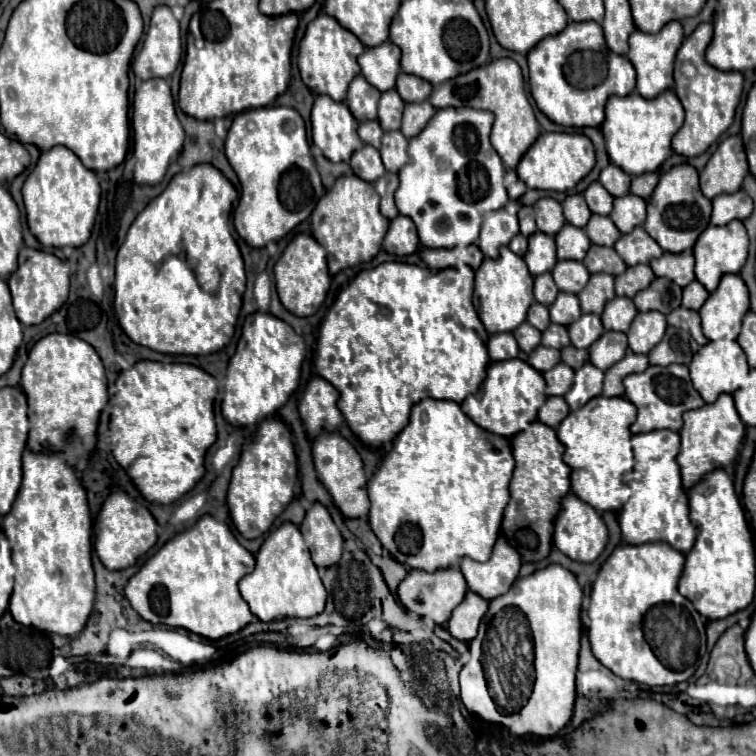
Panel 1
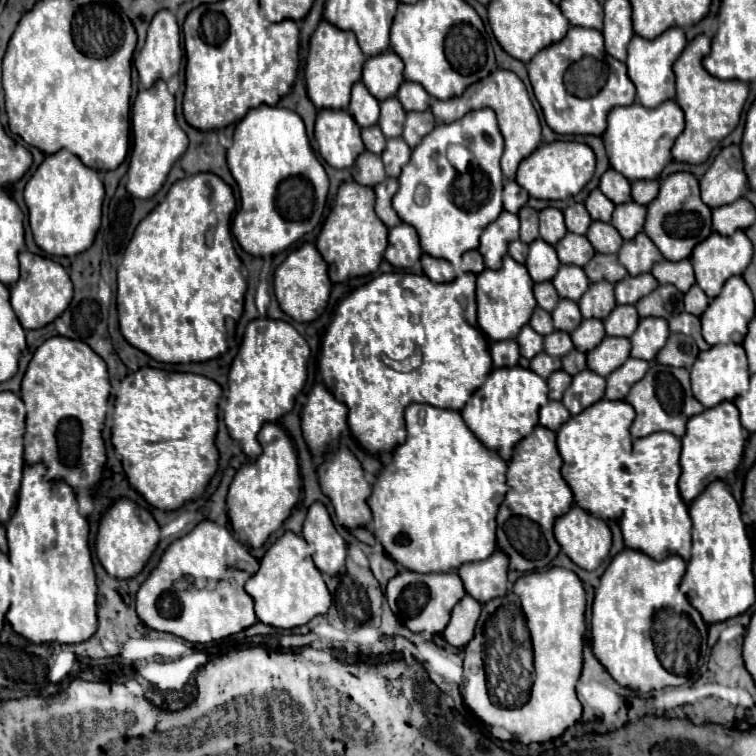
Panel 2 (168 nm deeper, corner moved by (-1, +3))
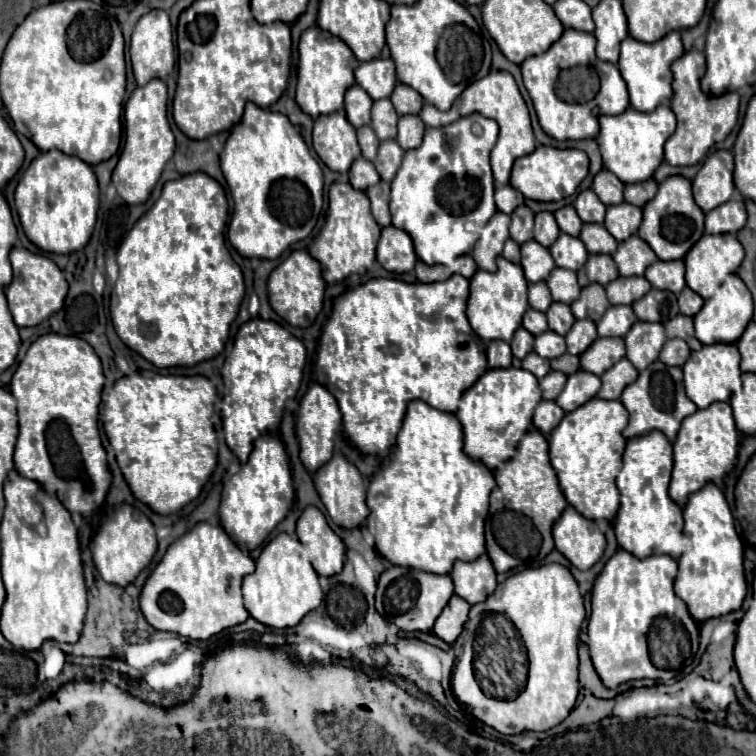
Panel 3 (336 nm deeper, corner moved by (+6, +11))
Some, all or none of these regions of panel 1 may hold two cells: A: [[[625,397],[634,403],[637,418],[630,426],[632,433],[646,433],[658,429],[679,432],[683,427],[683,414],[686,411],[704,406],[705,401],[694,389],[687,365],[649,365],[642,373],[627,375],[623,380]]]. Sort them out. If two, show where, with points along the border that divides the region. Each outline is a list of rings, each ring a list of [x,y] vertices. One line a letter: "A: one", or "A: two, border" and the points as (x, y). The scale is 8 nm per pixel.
A: one

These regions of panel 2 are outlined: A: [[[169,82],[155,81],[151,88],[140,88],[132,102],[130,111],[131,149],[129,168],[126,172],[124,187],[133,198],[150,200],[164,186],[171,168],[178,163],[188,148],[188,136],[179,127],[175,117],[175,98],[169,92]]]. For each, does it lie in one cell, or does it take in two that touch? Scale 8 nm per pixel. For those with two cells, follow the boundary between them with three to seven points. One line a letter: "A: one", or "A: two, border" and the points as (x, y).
A: one

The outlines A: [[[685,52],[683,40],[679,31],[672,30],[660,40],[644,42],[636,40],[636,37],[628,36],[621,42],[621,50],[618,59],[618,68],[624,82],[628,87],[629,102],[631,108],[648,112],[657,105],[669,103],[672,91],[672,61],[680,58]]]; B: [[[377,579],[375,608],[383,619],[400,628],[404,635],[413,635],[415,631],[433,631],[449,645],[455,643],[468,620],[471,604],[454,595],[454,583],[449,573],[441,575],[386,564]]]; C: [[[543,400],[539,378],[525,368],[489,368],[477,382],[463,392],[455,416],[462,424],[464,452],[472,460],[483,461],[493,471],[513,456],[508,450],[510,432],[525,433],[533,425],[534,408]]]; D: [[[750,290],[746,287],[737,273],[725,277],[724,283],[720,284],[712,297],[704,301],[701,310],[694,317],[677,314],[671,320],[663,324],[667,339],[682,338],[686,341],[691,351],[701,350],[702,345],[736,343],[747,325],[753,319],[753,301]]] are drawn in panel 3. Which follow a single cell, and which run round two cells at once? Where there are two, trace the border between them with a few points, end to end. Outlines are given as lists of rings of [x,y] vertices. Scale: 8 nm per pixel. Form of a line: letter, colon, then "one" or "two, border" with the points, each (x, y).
A: one
B: two, border (453, 595), (437, 616), (432, 626), (433, 630)
C: one
D: two, border (693, 317), (694, 335), (703, 344)

